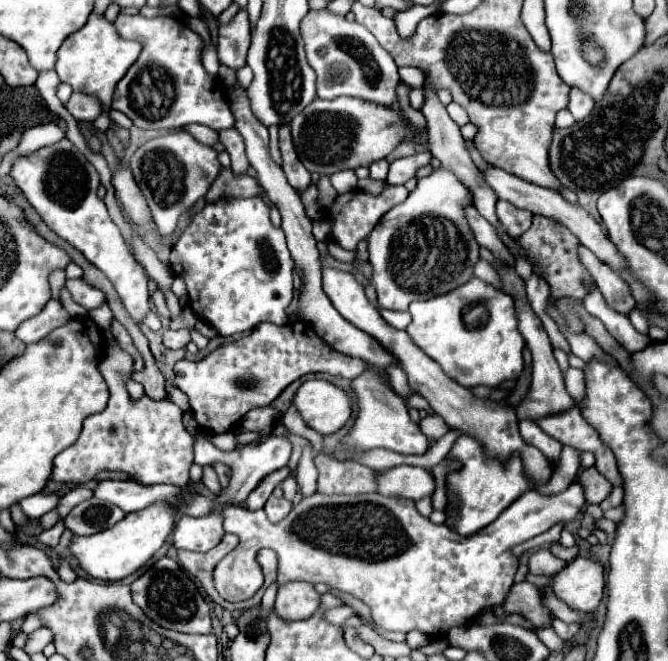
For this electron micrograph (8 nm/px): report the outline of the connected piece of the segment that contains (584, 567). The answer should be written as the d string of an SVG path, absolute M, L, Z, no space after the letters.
M576 556L554 576L552 590L576 610L594 612L604 594L604 566L596 556Z

